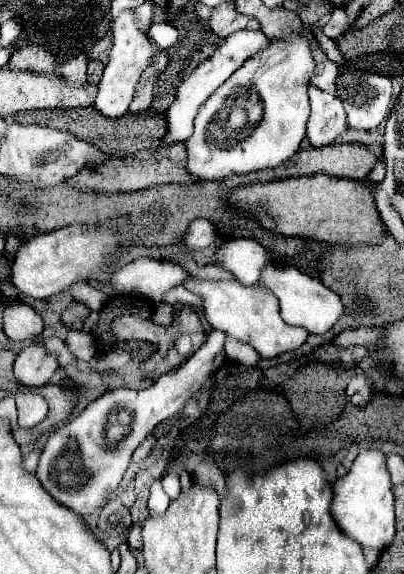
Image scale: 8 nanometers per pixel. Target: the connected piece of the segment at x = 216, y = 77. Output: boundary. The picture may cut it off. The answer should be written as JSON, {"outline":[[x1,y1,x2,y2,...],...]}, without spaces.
{"outline":[[239,30,235,34,231,34,229,38,225,38,225,42,215,50,215,54,205,60,203,64,199,64,191,76,187,80,181,82,181,86,177,88,177,100,173,102,173,106,167,110,167,136,165,136,165,144,175,144,175,142,185,142,191,134,193,134,193,120,197,116,197,110,203,106,203,102,237,70,243,66,245,60,257,56,259,52,263,52,269,46,269,38,261,32,261,30]]}

